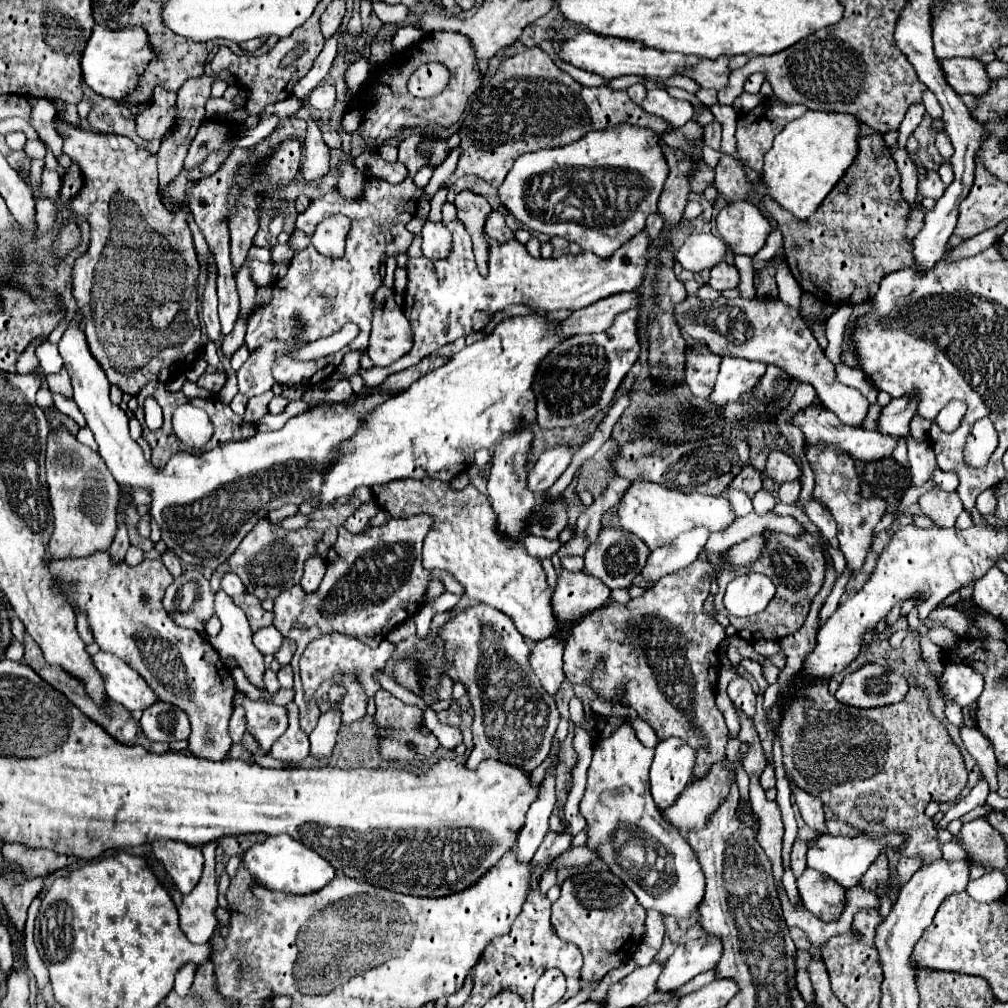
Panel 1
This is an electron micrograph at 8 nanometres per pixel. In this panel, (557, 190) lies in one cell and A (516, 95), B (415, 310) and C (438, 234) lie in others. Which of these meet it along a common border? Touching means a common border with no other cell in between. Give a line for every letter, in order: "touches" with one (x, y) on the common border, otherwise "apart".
A: touches (575, 141)
B: touches (615, 250)
C: apart

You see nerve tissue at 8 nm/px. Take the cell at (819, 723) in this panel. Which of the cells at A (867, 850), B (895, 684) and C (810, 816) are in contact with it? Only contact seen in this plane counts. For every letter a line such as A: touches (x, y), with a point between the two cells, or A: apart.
A: touches (885, 836)
B: touches (870, 707)
C: touches (809, 794)

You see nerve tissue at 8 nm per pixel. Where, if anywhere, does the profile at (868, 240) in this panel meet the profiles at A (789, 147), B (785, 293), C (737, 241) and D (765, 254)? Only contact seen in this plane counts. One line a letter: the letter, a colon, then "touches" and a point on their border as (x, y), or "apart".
A: touches (821, 202)
B: touches (794, 277)
C: touches (737, 200)
D: touches (781, 234)

